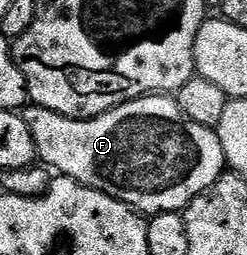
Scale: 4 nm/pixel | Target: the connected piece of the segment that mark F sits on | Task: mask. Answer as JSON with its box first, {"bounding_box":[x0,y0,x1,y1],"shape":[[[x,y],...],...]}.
{"bounding_box":[23,94,227,218],"shape":[[[150,94],[138,100],[128,100],[126,104],[115,106],[90,120],[72,120],[36,106],[26,107],[23,115],[31,130],[40,163],[83,186],[111,194],[111,198],[149,218],[158,216],[160,212],[181,212],[188,208],[193,199],[215,186],[217,179],[227,171],[223,146],[216,131],[199,126],[199,122],[191,122],[169,94]]]}

